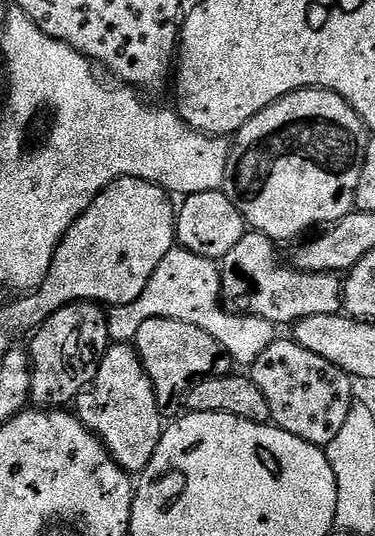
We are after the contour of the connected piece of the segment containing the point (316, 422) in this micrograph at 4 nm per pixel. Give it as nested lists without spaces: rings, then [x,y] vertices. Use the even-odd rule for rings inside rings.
[[[278,339],[266,347],[250,367],[250,376],[258,391],[266,395],[266,403],[270,403],[271,424],[311,445],[327,447],[342,431],[354,403],[353,378],[291,339]]]

